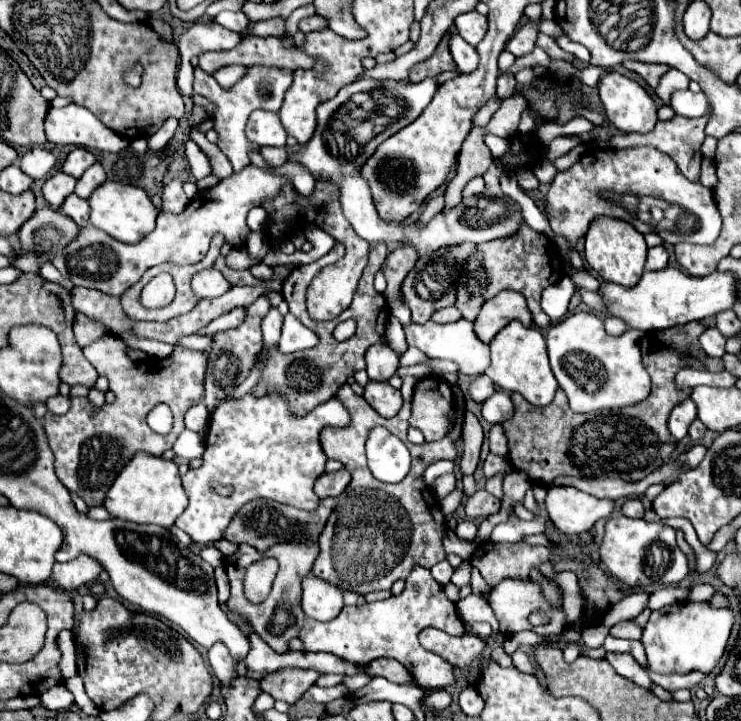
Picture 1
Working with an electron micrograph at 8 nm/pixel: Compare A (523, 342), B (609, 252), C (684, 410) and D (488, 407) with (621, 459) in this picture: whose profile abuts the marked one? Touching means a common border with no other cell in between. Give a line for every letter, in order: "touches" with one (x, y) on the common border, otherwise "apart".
A: touches (532, 403)
B: apart
C: touches (669, 416)
D: touches (513, 409)

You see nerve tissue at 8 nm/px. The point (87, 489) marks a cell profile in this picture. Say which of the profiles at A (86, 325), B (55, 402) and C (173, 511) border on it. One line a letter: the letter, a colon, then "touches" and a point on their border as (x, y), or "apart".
A: touches (96, 339)
B: touches (64, 413)
C: touches (123, 468)

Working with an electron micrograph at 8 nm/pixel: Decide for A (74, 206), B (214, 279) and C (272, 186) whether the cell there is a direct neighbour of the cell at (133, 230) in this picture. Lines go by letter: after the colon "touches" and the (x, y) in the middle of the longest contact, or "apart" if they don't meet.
A: touches (89, 211)
B: apart
C: touches (124, 241)

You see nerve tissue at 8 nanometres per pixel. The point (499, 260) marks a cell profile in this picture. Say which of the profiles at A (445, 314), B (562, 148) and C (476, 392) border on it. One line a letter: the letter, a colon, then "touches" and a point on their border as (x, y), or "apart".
A: touches (459, 310)
B: apart
C: apart

